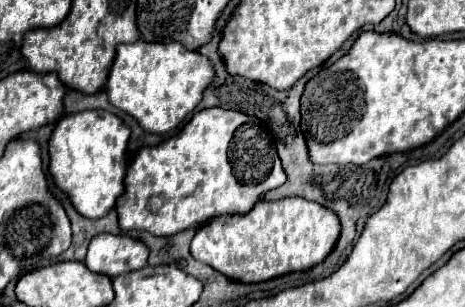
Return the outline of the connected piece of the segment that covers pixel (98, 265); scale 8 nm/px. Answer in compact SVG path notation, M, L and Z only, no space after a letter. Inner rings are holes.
M98 234L98 238L94 238L88 246L84 264L92 272L100 272L114 278L124 272L144 268L146 260L148 248L140 240L134 240L124 234Z

